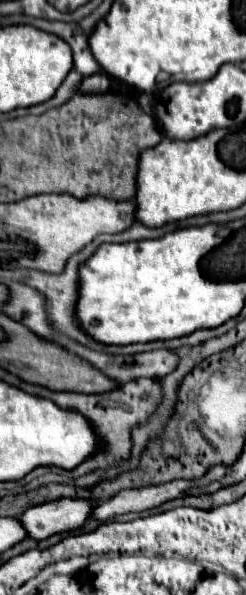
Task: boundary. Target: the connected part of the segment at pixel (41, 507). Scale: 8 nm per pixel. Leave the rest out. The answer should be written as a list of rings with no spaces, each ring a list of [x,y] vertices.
[[[52,500],[28,508],[18,520],[32,540],[44,540],[52,534],[80,528],[94,506],[94,500]]]

